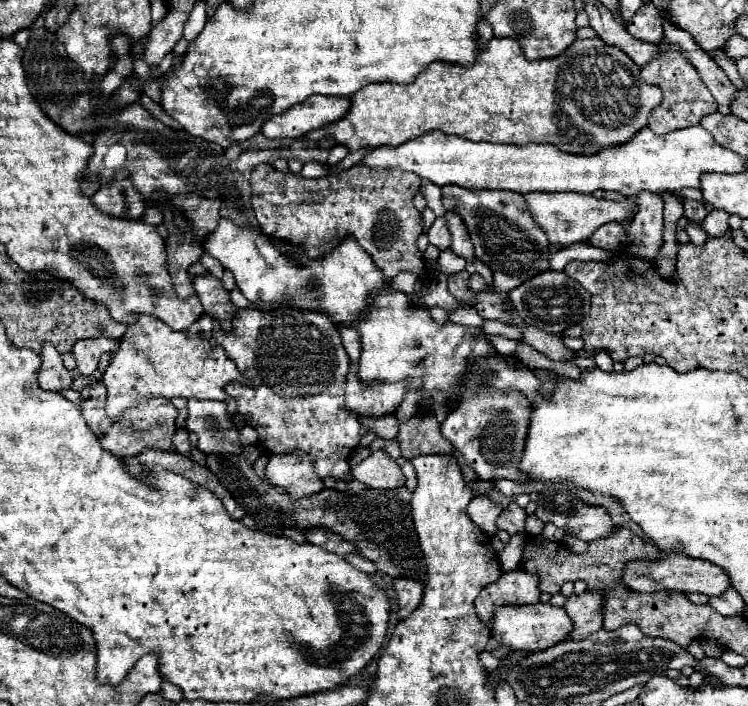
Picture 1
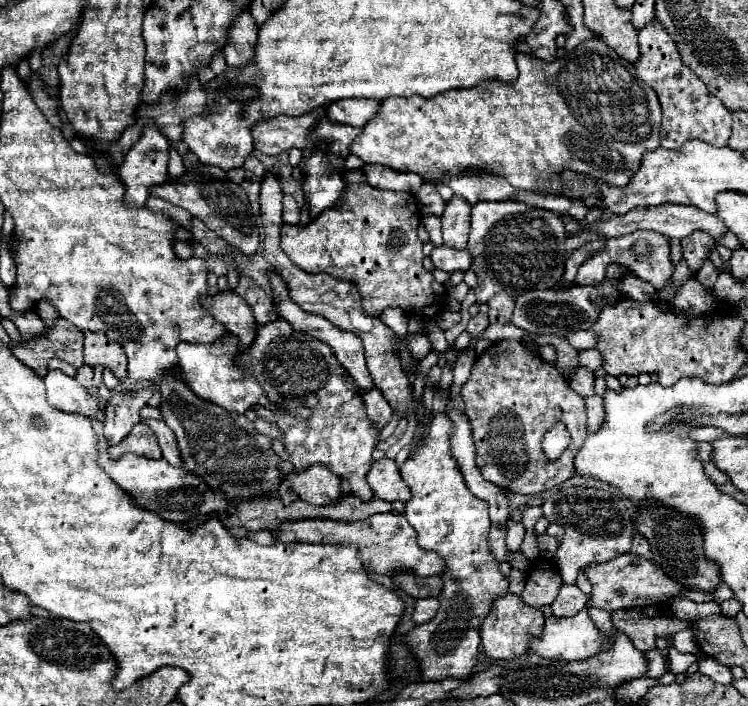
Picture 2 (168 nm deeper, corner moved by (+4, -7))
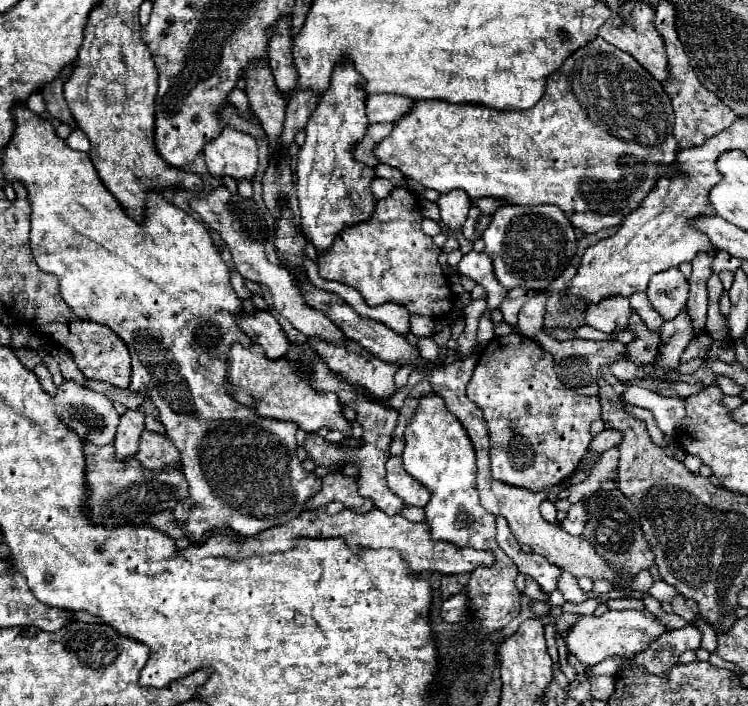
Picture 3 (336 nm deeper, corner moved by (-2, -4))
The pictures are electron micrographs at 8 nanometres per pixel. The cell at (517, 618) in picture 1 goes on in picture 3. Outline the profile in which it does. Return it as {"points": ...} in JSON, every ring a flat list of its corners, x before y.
{"points":[[607,611,601,617,579,615,565,635,565,645,571,655,575,655,585,665,597,665,609,655,635,655,665,633,667,627,661,625,649,611]]}

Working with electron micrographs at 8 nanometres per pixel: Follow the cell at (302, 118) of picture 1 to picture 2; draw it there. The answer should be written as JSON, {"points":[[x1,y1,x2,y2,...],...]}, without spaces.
{"points":[[347,98,329,104,329,120,349,126,365,126,379,110,381,100,367,100,367,98]]}

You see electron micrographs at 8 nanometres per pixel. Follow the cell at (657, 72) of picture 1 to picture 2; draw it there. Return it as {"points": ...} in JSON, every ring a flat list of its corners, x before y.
{"points":[[659,20,647,24,639,30,639,48,641,58,635,64,637,76,647,82,659,96,663,106,663,124,661,124,661,146,663,148,681,148,687,140,703,140,713,146,725,146,731,136,731,112,717,100,709,96,705,84,689,72,689,68,681,62,677,46,673,38,661,28]]}

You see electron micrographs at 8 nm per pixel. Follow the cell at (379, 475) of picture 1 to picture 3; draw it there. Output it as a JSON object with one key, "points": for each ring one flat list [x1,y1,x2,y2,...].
{"points":[[389,457,387,461,387,475,385,475,387,487,401,497,407,505,415,505,415,507,425,507,429,501,429,493,423,485,419,485,419,481,415,481,413,477,407,475,407,471,403,469,401,457]]}

